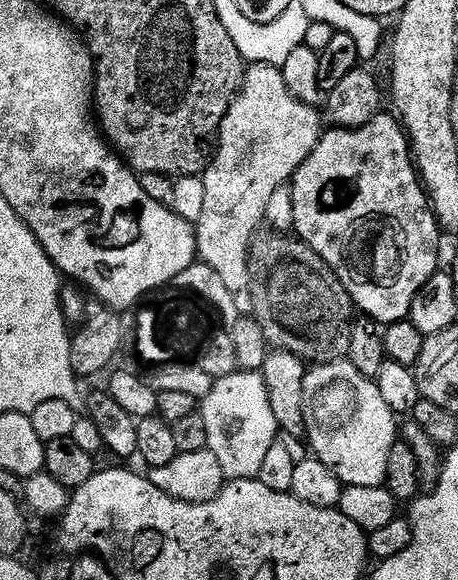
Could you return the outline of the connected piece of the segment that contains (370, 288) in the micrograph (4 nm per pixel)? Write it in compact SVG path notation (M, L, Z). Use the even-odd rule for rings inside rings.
M381 114L375 116L372 121L361 128L338 128L333 127L332 132L325 131L321 135L320 141L316 144L316 149L302 162L302 166L296 171L295 176L290 181L293 190L294 200L294 220L292 228L299 239L305 240L309 248L316 252L329 266L335 270L336 277L346 286L350 294L353 305L360 308L365 317L375 320L381 326L396 324L399 320L409 319L412 315L412 303L414 298L430 282L430 278L441 267L440 264L440 228L438 217L432 210L432 205L428 198L428 193L424 190L424 185L417 173L415 163L412 158L412 150L408 142L408 133L404 131L403 123L395 115L387 116Z

